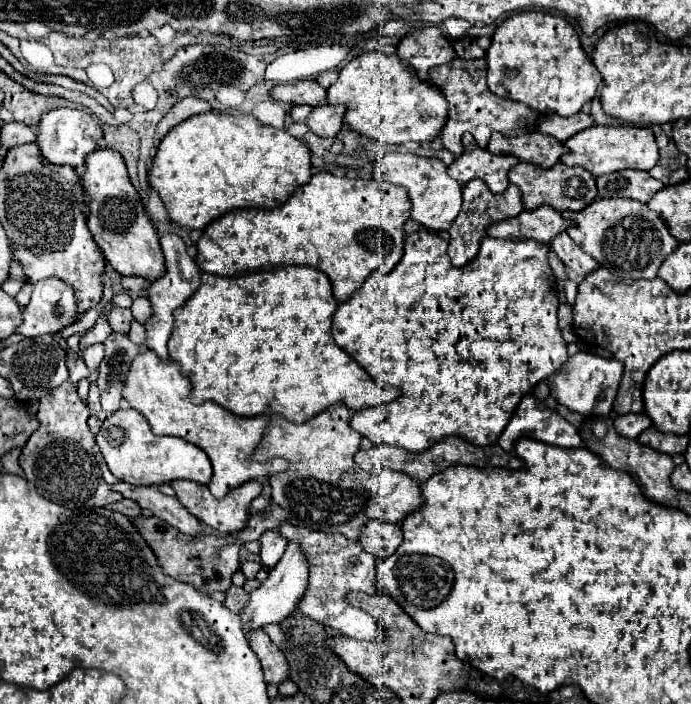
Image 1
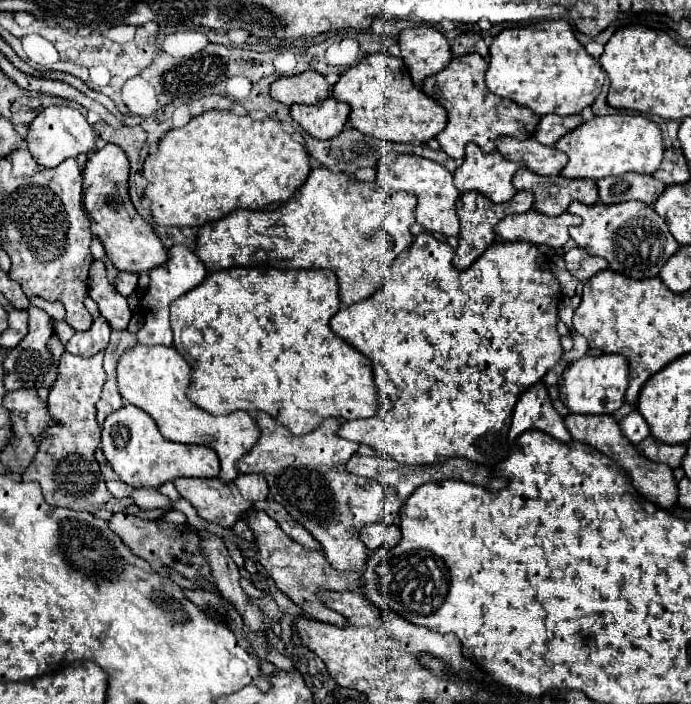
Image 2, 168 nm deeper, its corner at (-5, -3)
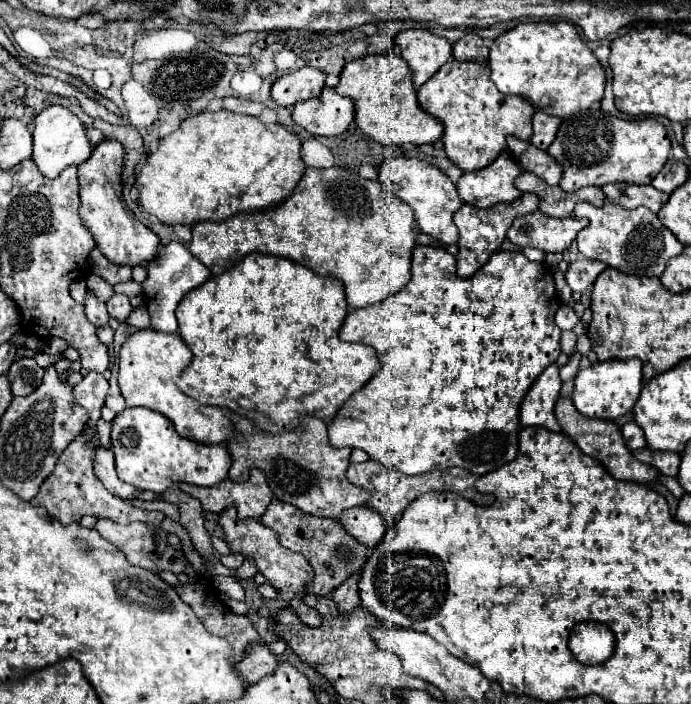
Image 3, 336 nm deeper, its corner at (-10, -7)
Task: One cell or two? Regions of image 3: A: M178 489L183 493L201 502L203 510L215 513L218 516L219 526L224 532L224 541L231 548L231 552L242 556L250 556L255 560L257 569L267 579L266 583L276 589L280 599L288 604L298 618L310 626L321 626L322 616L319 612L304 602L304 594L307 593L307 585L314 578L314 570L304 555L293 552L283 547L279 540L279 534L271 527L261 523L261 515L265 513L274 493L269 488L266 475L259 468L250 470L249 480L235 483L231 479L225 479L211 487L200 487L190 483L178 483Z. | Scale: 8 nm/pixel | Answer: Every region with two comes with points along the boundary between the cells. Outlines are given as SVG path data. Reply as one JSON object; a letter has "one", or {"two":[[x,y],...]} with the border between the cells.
{"A":{"two":[[218,516],[227,506],[231,505],[235,508],[239,519],[250,517],[259,519]]}}

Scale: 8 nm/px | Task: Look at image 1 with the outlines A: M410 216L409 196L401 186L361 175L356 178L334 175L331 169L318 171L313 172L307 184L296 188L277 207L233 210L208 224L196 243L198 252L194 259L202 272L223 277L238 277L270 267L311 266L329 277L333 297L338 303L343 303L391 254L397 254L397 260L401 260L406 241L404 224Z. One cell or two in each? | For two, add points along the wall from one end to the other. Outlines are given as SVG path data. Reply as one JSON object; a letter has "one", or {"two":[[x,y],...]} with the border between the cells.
{"A":"one"}

